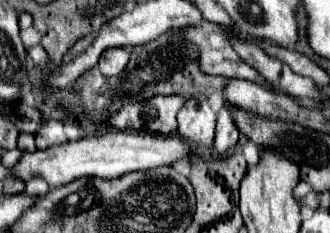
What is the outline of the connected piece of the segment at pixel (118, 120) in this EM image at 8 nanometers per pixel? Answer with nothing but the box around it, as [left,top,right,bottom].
[109,95,183,133]

